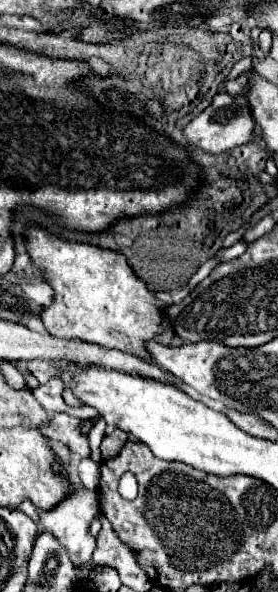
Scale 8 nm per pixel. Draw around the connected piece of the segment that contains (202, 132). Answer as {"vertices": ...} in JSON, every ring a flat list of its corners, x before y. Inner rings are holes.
{"vertices":[[245,90,237,96,231,96,227,92,219,92,215,94,211,106,207,110,203,110,203,114,199,114,193,122,187,124,185,128,185,136,187,142,209,152,209,154,221,154,225,150,231,150,235,146,247,144,251,140,255,140,255,120,251,114,251,106,247,102]]}

